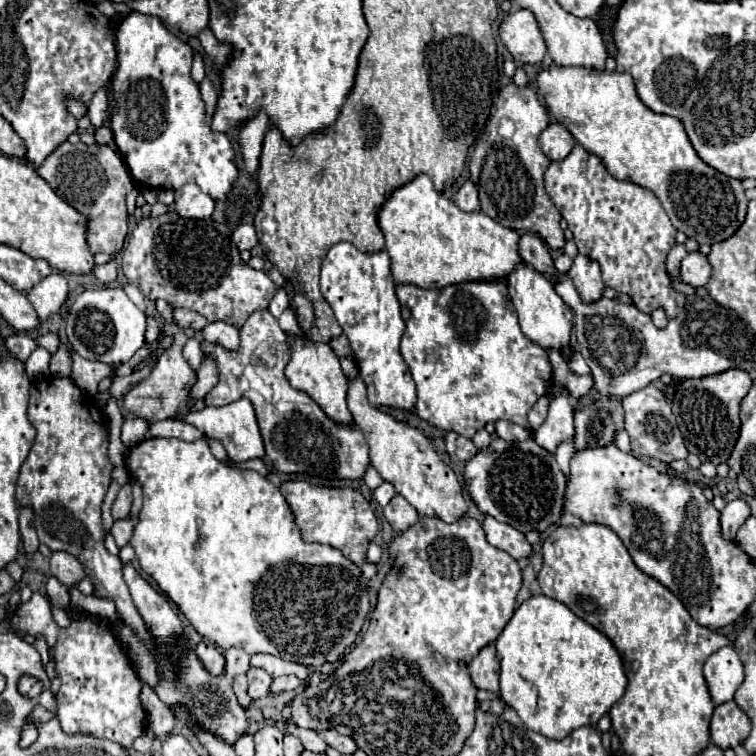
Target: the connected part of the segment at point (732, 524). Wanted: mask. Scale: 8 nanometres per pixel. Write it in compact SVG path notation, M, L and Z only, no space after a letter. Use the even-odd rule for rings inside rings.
M734 498L726 504L726 508L722 510L720 516L720 524L722 524L722 534L726 540L734 540L738 528L748 520L750 516L750 506L746 500L742 498Z

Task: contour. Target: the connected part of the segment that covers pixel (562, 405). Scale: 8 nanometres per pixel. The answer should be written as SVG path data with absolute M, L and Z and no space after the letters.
M560 394L552 400L546 422L534 432L534 440L544 446L550 454L556 452L558 444L564 440L574 438L574 424L572 424L572 400L566 394Z

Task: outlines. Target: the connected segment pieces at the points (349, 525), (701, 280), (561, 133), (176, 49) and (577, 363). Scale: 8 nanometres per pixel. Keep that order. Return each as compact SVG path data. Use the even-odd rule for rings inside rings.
M288 480L280 484L280 492L294 514L294 522L300 528L304 542L320 542L338 548L348 560L362 566L366 562L368 544L380 530L376 514L362 492L354 488L328 488L314 486L306 480Z
M692 252L682 260L682 280L692 286L706 286L712 276L712 266L708 258L700 252Z
M550 124L538 140L542 152L550 158L550 160L564 160L570 150L574 148L576 140L574 136L562 126L562 124Z
M130 12L116 32L116 52L118 68L110 82L110 94L114 102L110 128L132 178L146 184L150 190L178 190L180 186L192 182L214 200L224 200L238 178L236 150L226 134L210 130L210 116L206 114L200 88L190 76L194 54L190 44L172 34L160 18Z
M574 352L574 354L572 354L572 358L570 358L568 366L570 366L570 370L572 370L574 374L590 374L588 364L584 362L584 358L582 358L582 354L580 354L580 352Z

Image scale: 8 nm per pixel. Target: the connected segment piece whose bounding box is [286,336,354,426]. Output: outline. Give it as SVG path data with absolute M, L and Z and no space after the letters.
M306 336L296 338L292 344L292 358L286 366L286 378L296 390L304 390L336 424L354 424L352 414L346 406L348 378L344 376L340 362L328 344L314 344Z

